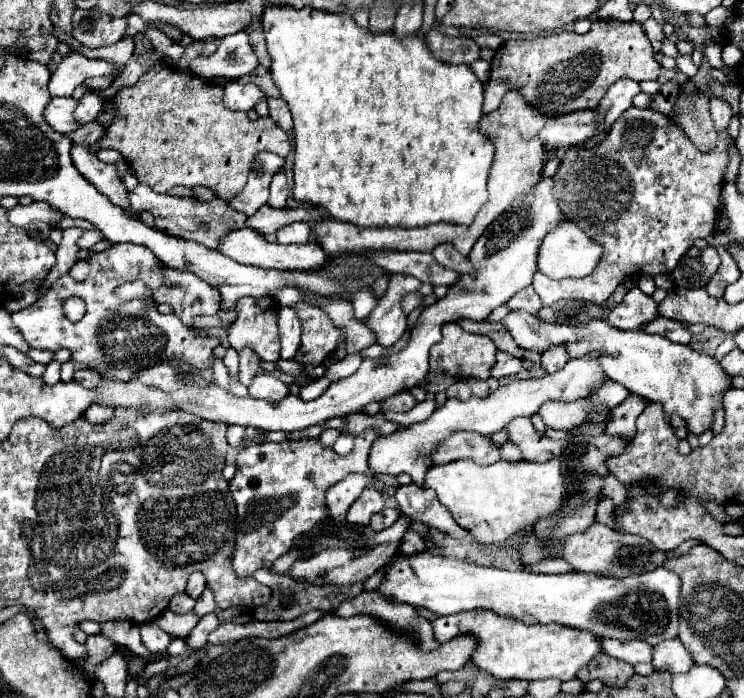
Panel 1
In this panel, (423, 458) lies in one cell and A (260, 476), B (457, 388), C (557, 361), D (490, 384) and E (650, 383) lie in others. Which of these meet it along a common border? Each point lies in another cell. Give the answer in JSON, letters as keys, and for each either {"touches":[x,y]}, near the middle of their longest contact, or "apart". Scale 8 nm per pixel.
{"A":{"touches":[368,454]},"B":{"touches":[460,398]},"C":{"touches":[560,368]},"D":{"touches":[487,395]},"E":{"touches":[596,361]}}

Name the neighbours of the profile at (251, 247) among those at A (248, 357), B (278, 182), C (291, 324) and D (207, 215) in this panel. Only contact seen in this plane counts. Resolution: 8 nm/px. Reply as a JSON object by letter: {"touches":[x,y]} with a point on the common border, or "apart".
{"A":"apart","B":"apart","C":"apart","D":{"touches":[227,232]}}

